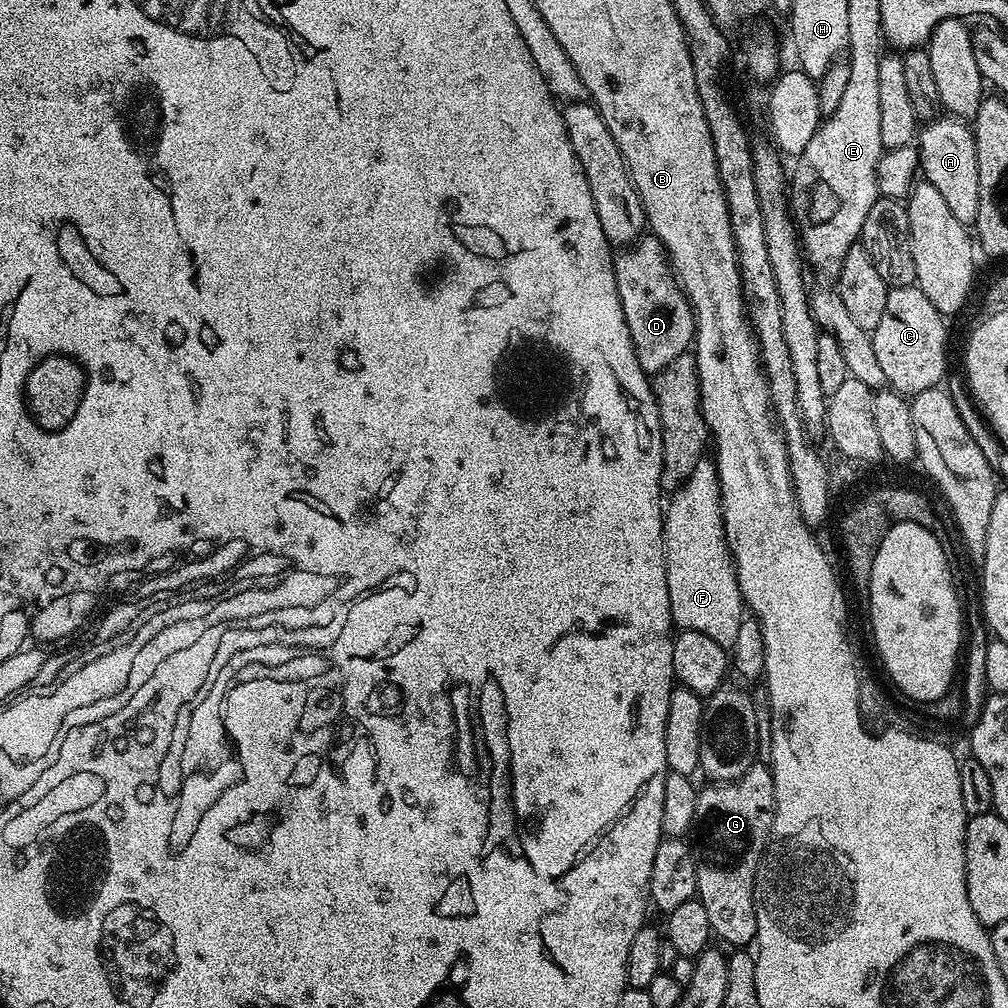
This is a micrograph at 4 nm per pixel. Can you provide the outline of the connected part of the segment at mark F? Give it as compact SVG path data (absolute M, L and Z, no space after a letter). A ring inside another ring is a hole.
M705 458L694 466L694 474L671 493L664 513L664 557L666 586L670 590L672 623L685 632L706 634L725 650L738 638L738 626L746 618L744 595L736 581L736 564L724 532L724 507L720 501L720 479L715 463Z

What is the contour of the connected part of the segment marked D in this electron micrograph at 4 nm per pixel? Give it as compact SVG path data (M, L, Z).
M645 234L635 244L625 247L624 252L613 259L616 285L618 286L618 298L622 302L622 314L626 314L626 326L630 330L630 338L636 347L638 362L642 370L649 374L660 372L674 358L678 358L684 352L693 347L696 339L696 316L692 312L692 304L688 301L679 282L676 281L676 273L668 262L668 253L664 251L664 243L658 237Z

